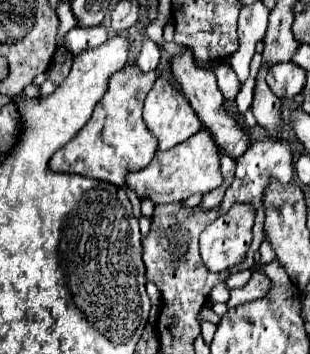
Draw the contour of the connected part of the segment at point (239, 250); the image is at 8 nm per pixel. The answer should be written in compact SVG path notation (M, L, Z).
M236 203L232 205L232 209L228 213L224 213L222 217L218 217L200 237L200 253L202 259L206 263L206 267L214 273L230 269L234 265L238 265L252 241L252 223L255 219L255 209L250 203Z

